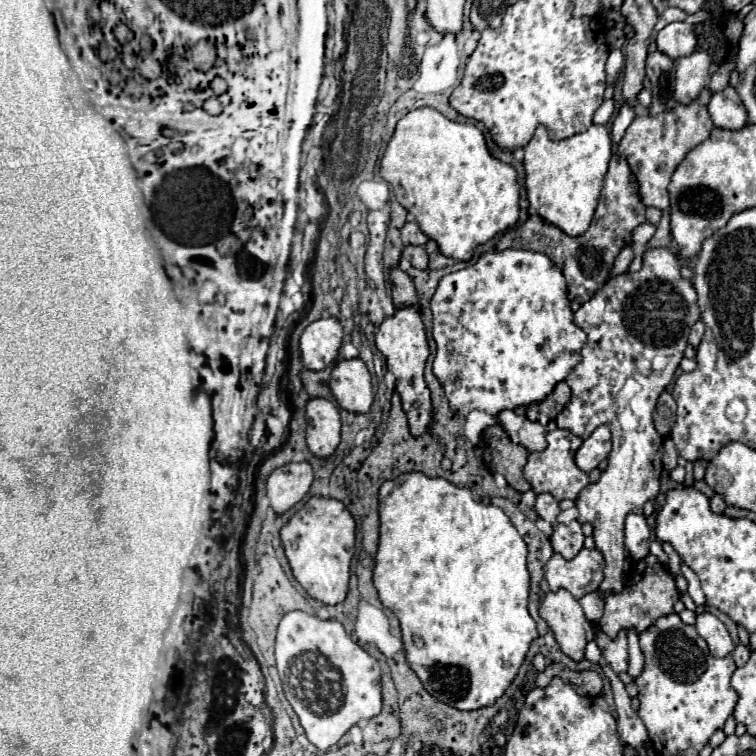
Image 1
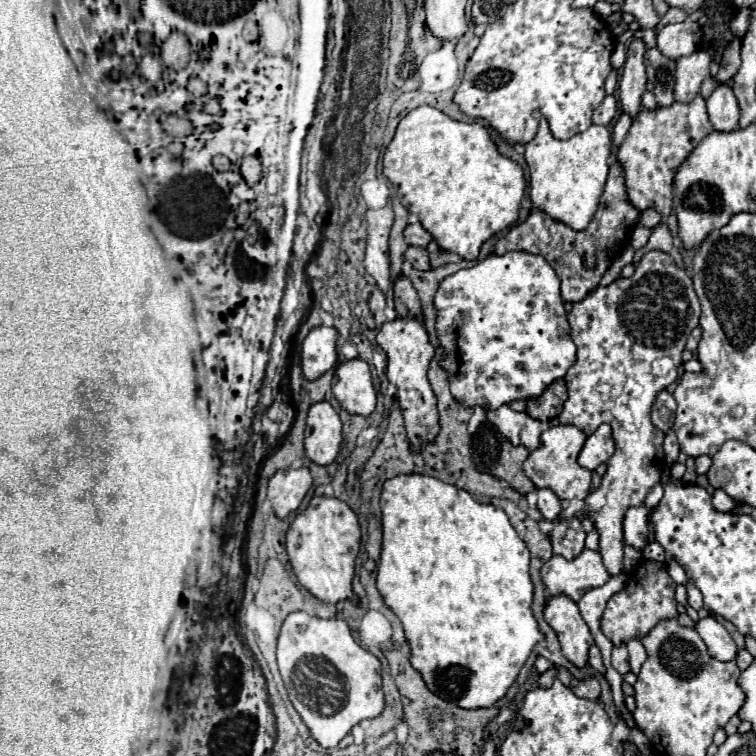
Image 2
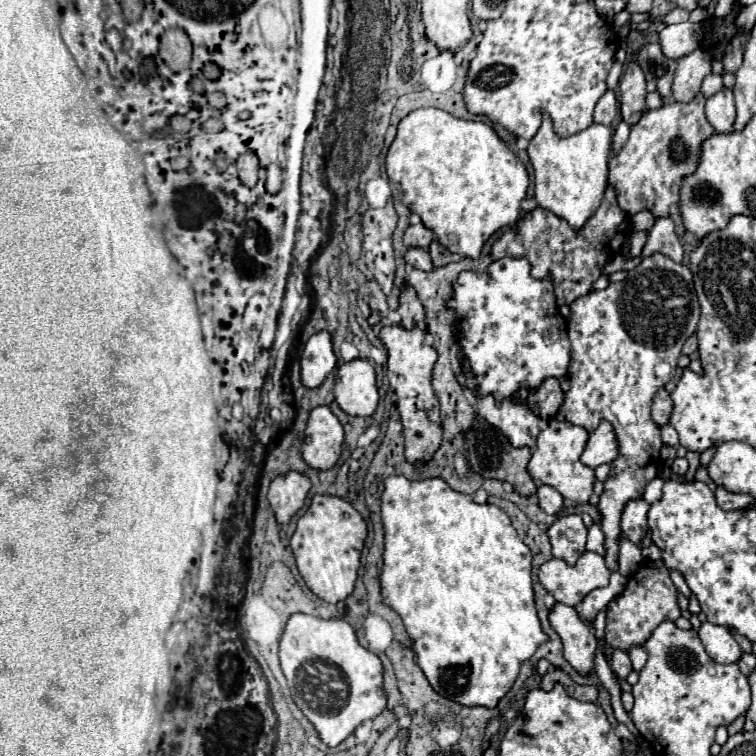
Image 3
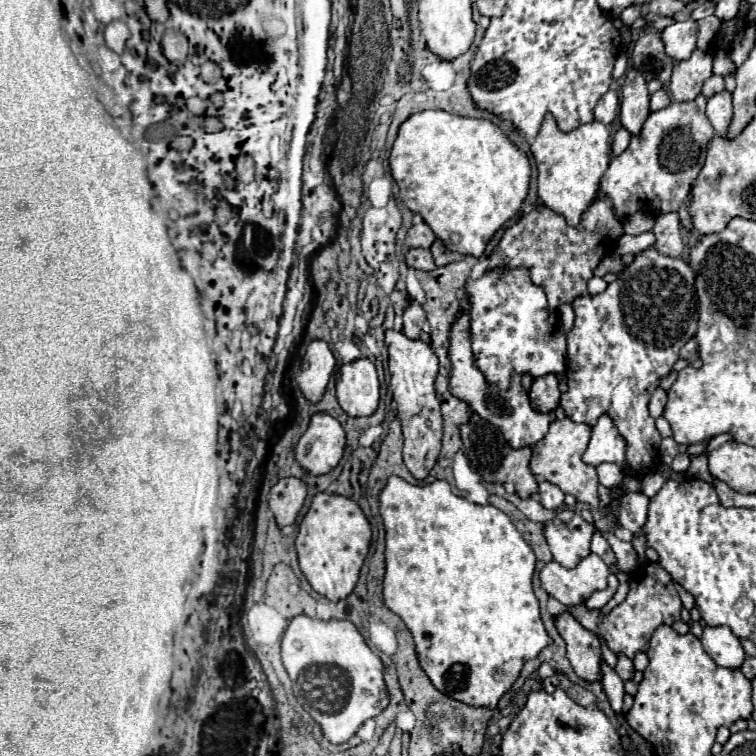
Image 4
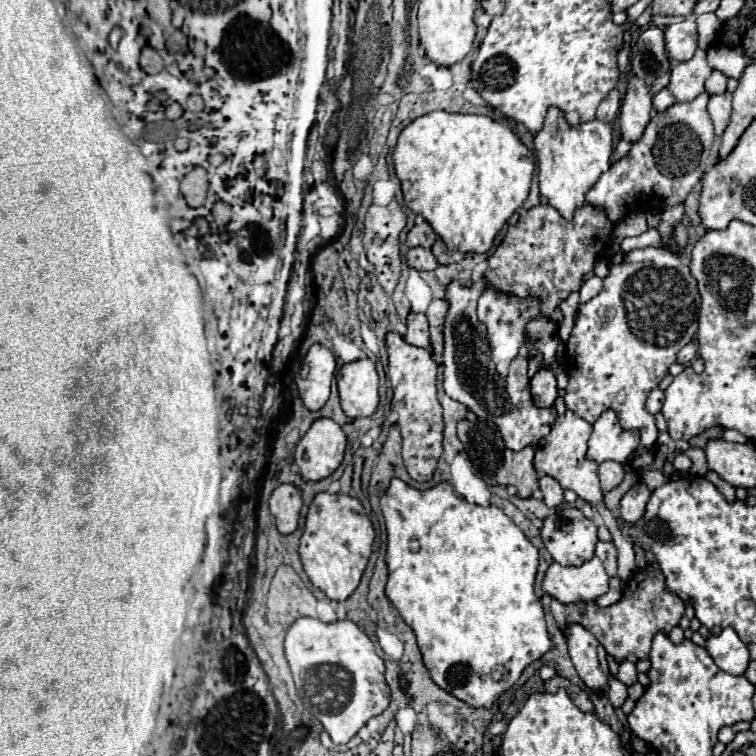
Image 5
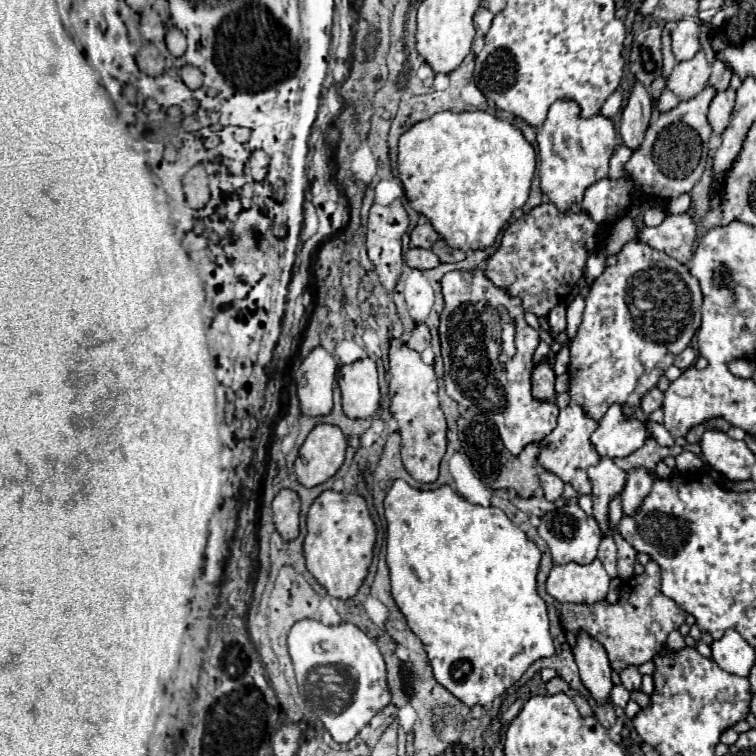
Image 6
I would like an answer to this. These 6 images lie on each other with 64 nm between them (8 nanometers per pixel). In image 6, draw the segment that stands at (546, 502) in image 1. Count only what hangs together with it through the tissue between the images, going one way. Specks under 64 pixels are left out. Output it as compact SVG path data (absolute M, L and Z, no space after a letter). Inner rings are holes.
M542 470L542 472L540 472L540 486L542 486L542 490L544 490L546 500L556 502L556 500L560 500L560 498L562 498L564 482L562 482L556 474Z

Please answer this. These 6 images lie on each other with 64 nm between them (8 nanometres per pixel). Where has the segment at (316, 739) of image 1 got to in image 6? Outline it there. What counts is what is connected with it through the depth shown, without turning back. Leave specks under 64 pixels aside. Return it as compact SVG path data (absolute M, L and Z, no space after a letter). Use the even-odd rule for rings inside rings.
M304 618L288 632L288 652L294 664L298 690L302 690L308 708L322 720L334 742L350 742L374 714L390 704L384 658L374 640L358 626L350 622L326 626L318 620Z

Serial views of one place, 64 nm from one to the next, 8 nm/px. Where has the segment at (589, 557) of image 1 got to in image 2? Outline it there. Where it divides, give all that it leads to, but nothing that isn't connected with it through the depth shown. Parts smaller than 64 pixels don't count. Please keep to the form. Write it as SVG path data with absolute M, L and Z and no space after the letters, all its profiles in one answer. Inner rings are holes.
M586 548L574 560L552 556L542 568L542 580L552 596L566 594L578 602L588 590L606 584L610 574L602 564L602 556Z

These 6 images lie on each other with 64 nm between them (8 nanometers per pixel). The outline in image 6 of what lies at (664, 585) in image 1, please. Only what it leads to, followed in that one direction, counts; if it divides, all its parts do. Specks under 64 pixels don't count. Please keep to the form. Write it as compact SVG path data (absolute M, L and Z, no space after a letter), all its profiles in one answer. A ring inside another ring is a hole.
M656 562L644 566L644 574L632 576L624 582L620 600L616 604L562 604L562 616L566 630L578 634L580 630L594 636L608 654L610 666L622 672L626 666L640 666L654 658L666 636L678 630L686 620L686 614L678 604L660 592L660 568Z

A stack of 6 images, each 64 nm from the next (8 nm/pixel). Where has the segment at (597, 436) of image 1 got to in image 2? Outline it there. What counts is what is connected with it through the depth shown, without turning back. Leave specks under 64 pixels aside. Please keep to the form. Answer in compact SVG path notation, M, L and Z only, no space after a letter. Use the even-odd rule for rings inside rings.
M600 424L600 428L586 438L584 448L578 454L578 464L586 470L596 470L602 462L614 454L612 428L608 424Z

